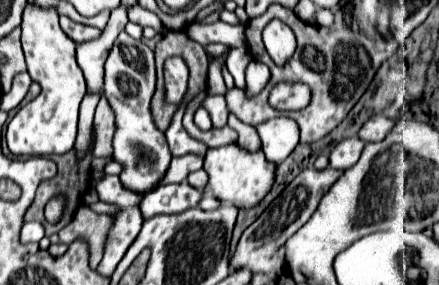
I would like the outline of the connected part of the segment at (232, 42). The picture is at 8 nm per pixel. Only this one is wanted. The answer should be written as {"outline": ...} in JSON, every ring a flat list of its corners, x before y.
{"outline":[[193,22,185,32,190,39,202,46,212,43,222,43,231,48,246,46,245,27,242,25,230,25,224,22,216,22,216,24]]}

